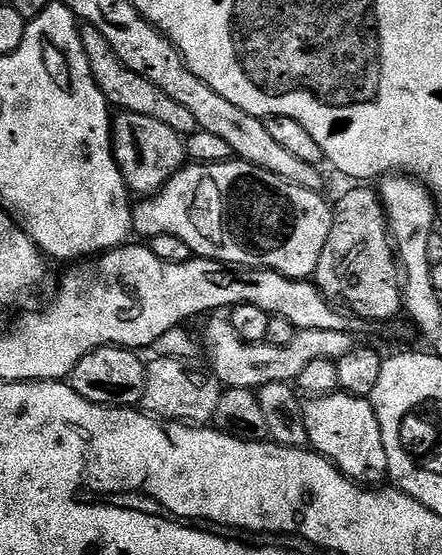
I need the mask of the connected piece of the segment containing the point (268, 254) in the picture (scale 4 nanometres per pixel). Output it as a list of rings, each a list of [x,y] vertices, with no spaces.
[[[232,161],[229,163],[191,163],[184,165],[183,168],[174,175],[171,180],[161,188],[156,195],[143,197],[134,204],[131,213],[131,226],[136,236],[140,235],[140,240],[150,241],[153,237],[168,235],[178,237],[189,245],[192,256],[200,259],[212,259],[218,263],[229,263],[232,267],[246,267],[266,269],[276,271],[289,279],[310,280],[317,269],[317,261],[321,261],[321,249],[325,249],[325,241],[329,241],[329,229],[333,229],[333,207],[329,202],[323,200],[324,196],[318,191],[310,191],[304,187],[293,185],[273,173],[269,173],[260,167],[254,167],[242,161]]]

